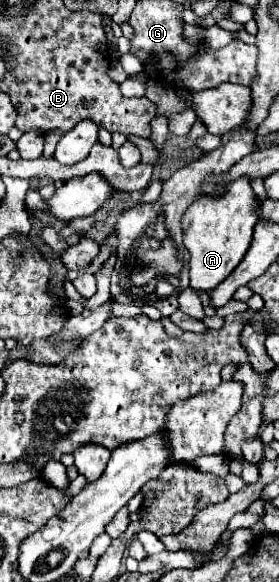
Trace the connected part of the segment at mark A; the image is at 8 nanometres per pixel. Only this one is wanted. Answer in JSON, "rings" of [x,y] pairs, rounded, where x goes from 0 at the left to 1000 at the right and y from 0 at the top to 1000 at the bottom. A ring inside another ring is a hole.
{"rings":[[[878,302],[828,313],[814,320],[814,333],[785,340],[720,337],[706,347],[692,347],[670,357],[663,375],[649,375],[649,392],[656,392],[656,419],[685,440],[677,491],[692,498],[749,502],[778,495],[871,447],[907,409],[907,392],[921,385],[921,357],[928,357],[928,344],[900,326],[892,306]]]}

